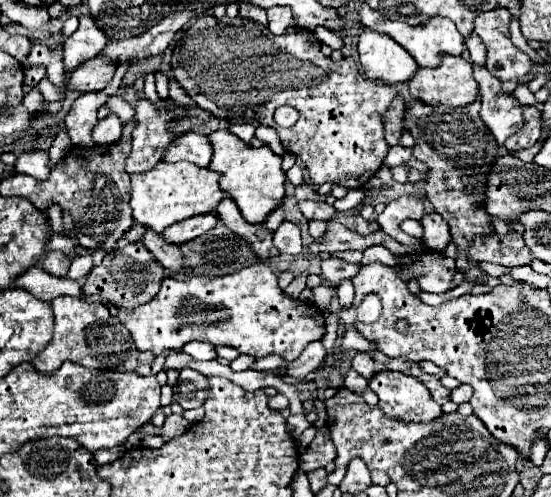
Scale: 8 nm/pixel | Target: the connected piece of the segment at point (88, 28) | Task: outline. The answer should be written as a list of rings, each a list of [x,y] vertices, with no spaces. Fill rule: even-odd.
[[[91,16],[79,18],[79,28],[63,44],[65,70],[73,71],[87,60],[98,56],[107,43],[107,36],[99,32]]]

